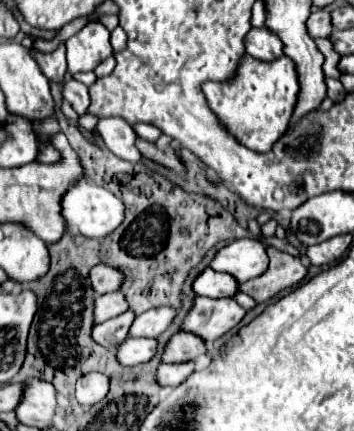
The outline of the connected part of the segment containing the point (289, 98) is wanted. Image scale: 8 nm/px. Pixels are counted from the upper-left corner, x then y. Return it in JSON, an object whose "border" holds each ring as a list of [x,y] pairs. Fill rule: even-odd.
{"border":[[[242,57],[238,75],[232,81],[216,83],[208,81],[202,85],[202,91],[210,103],[210,109],[218,119],[228,127],[228,131],[248,149],[266,153],[278,141],[280,135],[288,129],[288,123],[294,113],[298,99],[298,73],[290,57],[280,57],[274,61],[260,61],[254,57]]]}

